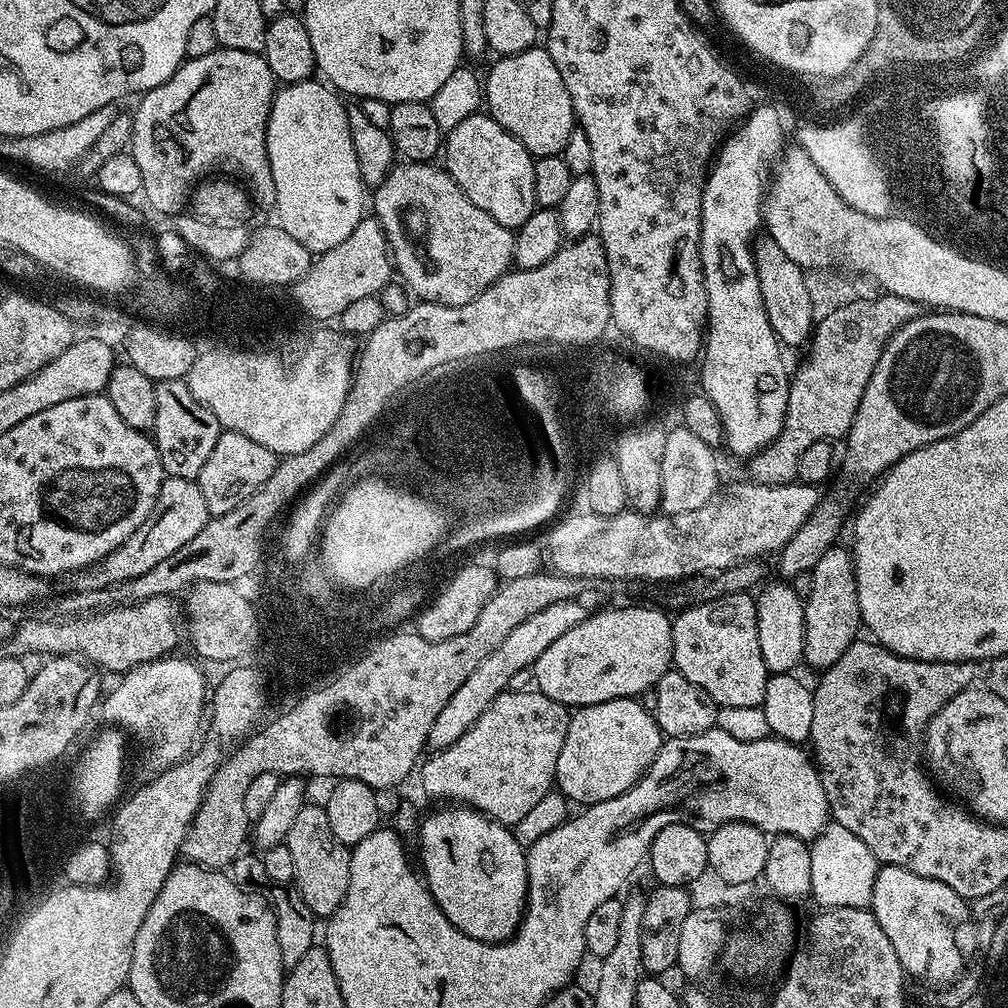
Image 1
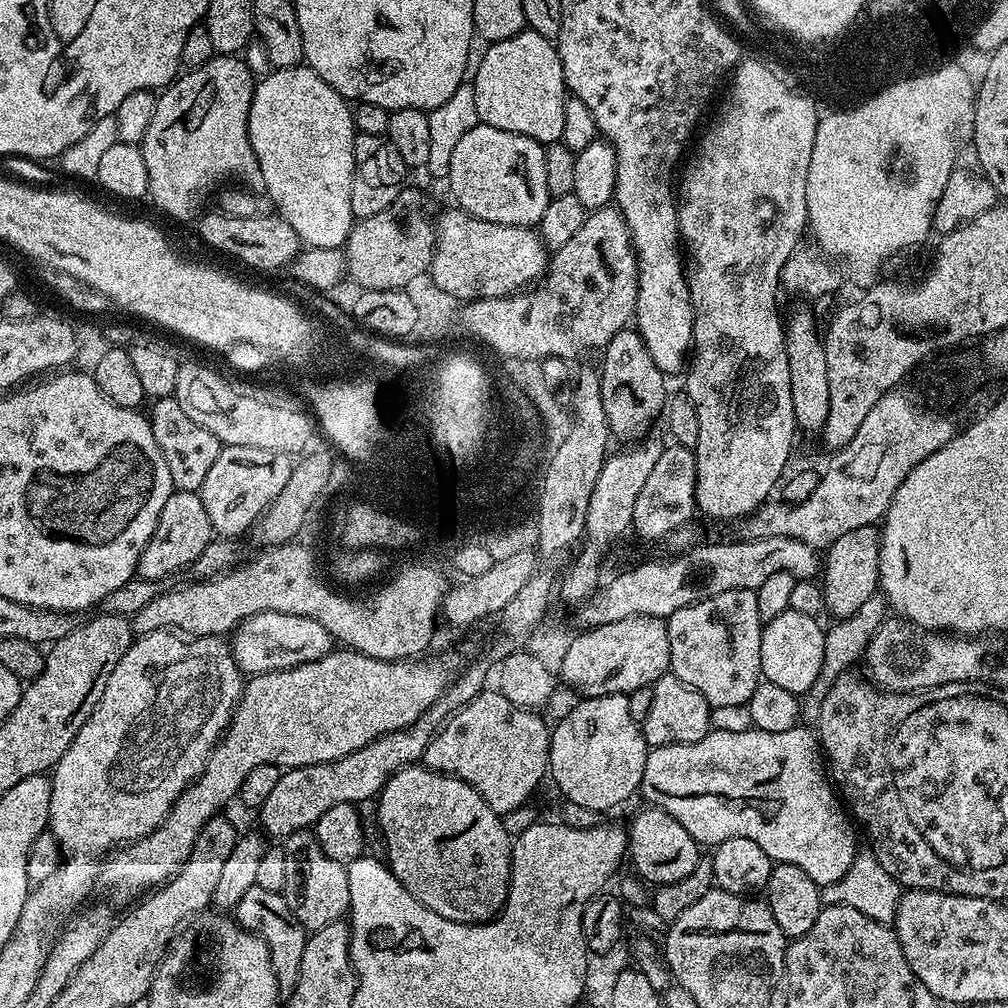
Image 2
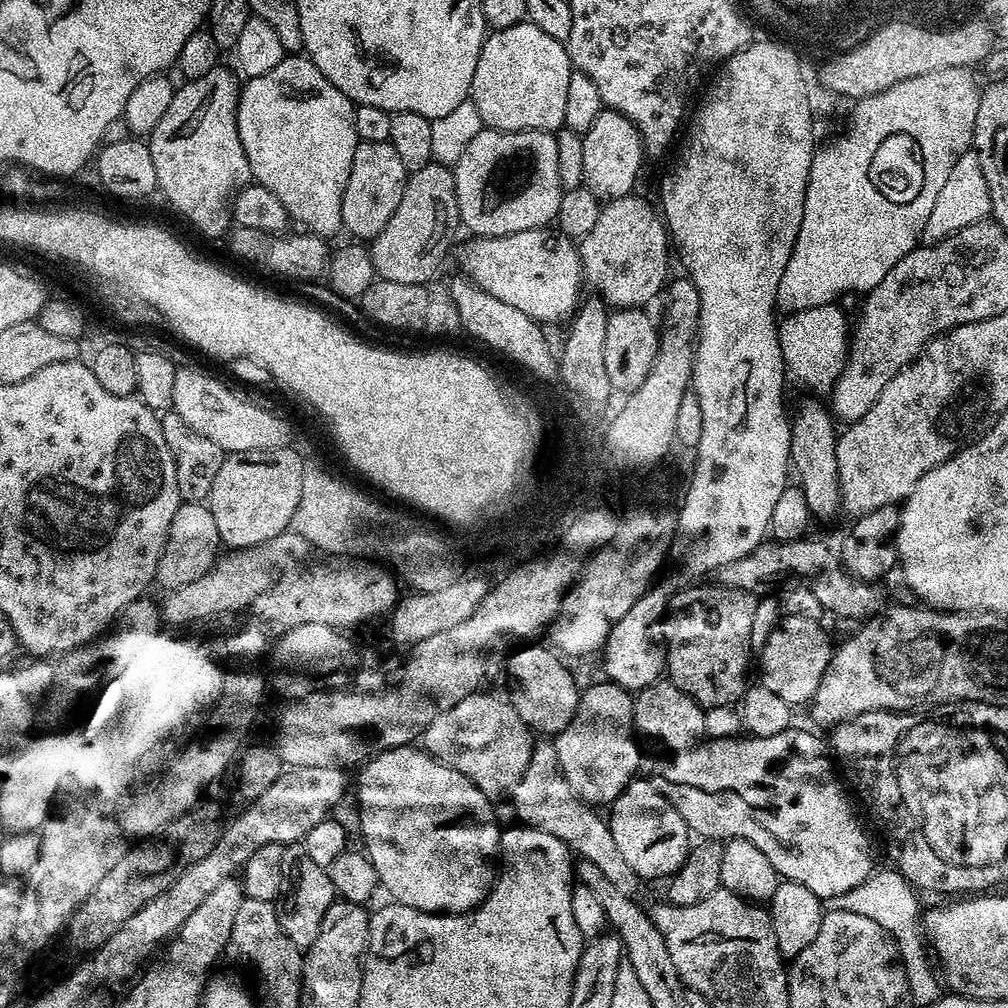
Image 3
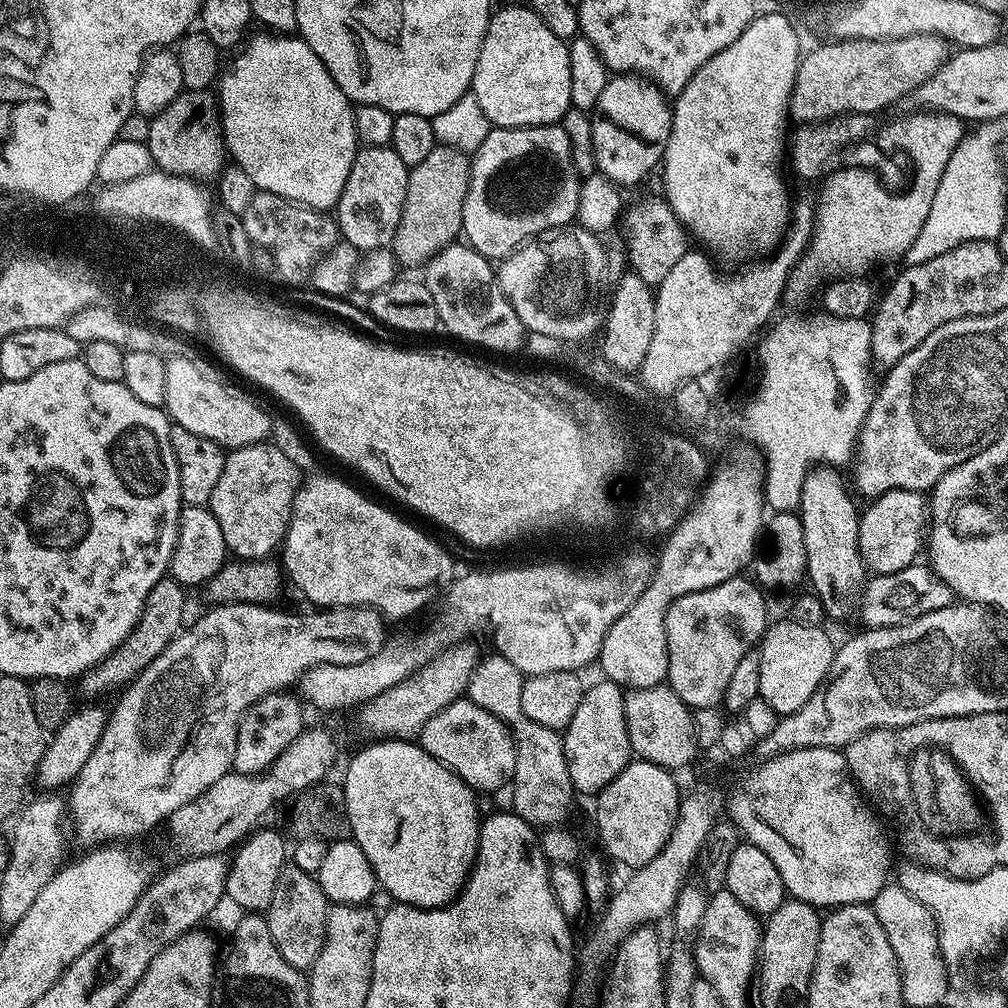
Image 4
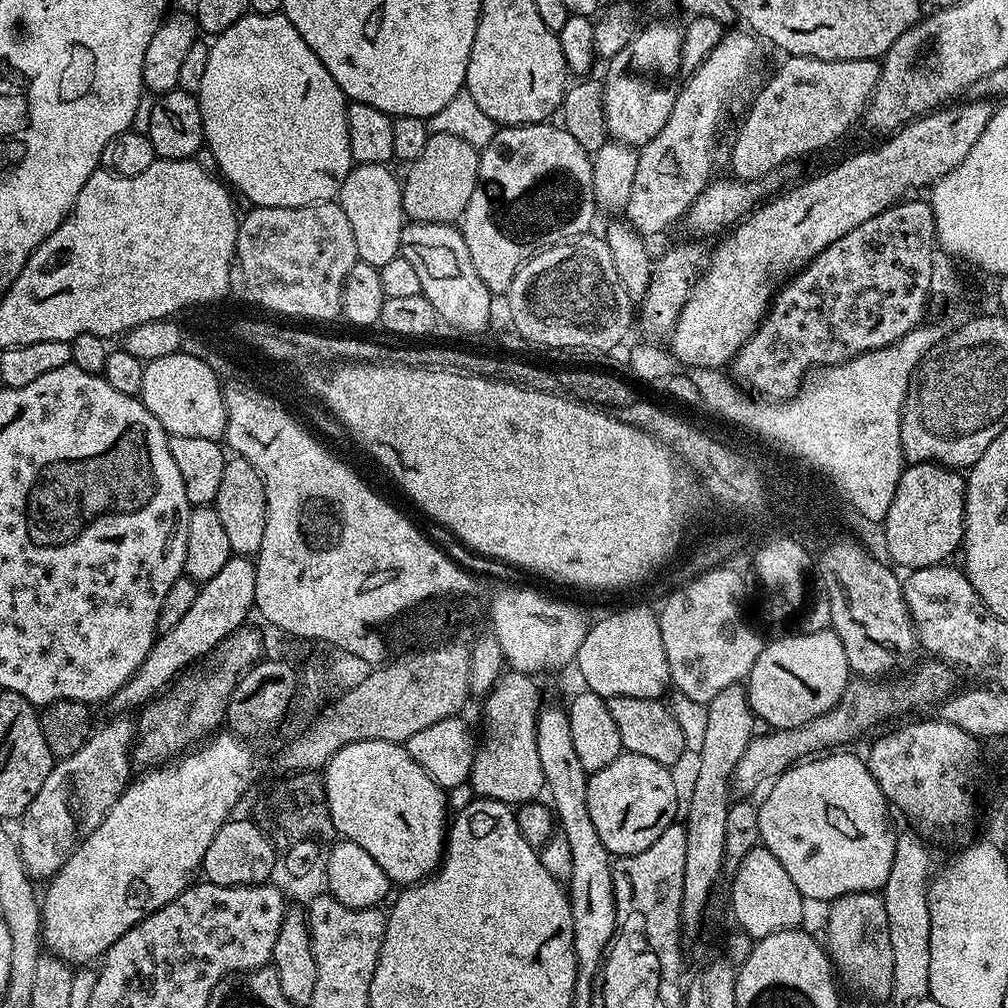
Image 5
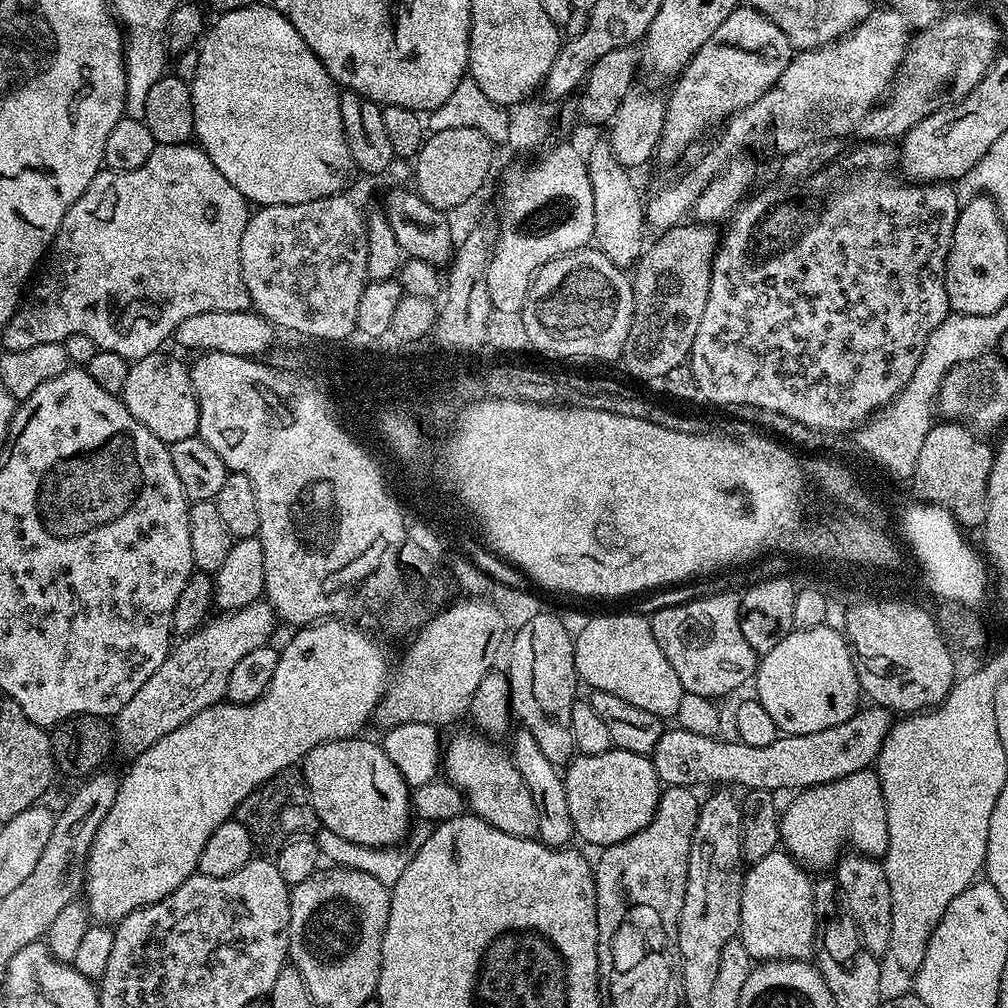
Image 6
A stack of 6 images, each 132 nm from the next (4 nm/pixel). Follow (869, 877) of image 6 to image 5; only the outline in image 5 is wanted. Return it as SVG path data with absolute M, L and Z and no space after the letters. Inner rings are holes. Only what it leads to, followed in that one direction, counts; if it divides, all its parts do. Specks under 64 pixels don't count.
M880 892L846 894L831 901L827 908L826 951L839 979L872 1000L887 1001L894 986L894 950L890 946L890 926L883 895Z

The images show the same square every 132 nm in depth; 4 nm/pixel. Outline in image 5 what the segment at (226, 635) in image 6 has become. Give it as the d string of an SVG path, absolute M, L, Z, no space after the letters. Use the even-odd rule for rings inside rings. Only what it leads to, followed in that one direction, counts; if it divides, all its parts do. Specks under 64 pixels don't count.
M126 716L112 719L102 727L99 725L77 754L53 765L33 802L19 819L20 830L16 832L18 848L33 879L46 880L57 874L81 841L101 825L130 783L136 726Z

